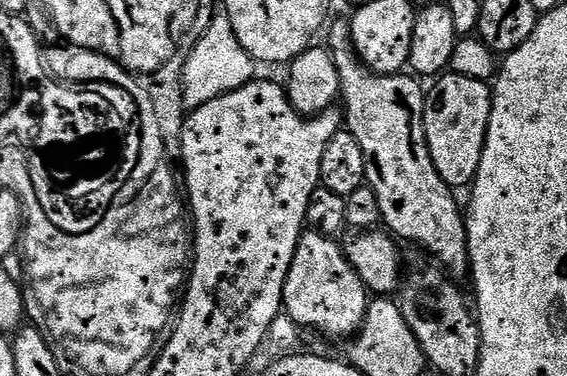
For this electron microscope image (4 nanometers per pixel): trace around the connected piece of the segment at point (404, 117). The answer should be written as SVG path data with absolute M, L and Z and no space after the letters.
M343 19L331 25L327 45L341 80L340 100L345 101L343 121L365 156L365 179L368 188L375 191L375 199L379 199L384 228L394 238L426 249L446 274L457 279L468 278L469 240L463 209L453 198L454 190L435 171L429 154L425 138L427 93L424 88L421 90L422 82L412 76L373 72L353 52L349 21Z

